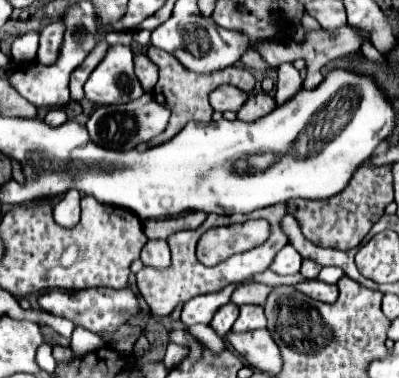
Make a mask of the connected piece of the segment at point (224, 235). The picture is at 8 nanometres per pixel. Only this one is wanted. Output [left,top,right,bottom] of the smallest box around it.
[196,221,270,265]

